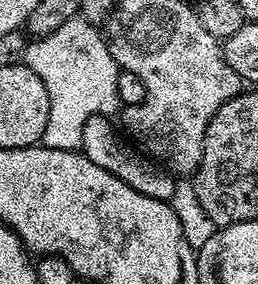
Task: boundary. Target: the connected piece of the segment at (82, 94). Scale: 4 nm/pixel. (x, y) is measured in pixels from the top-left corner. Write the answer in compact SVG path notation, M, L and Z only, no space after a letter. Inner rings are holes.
M80 18L63 22L55 34L26 43L23 63L26 68L35 70L35 74L43 78L43 86L47 86L51 110L47 130L43 130L41 139L41 144L46 148L78 151L87 118L112 117L122 107L117 93L119 69L109 49L108 39L96 24L88 24Z

